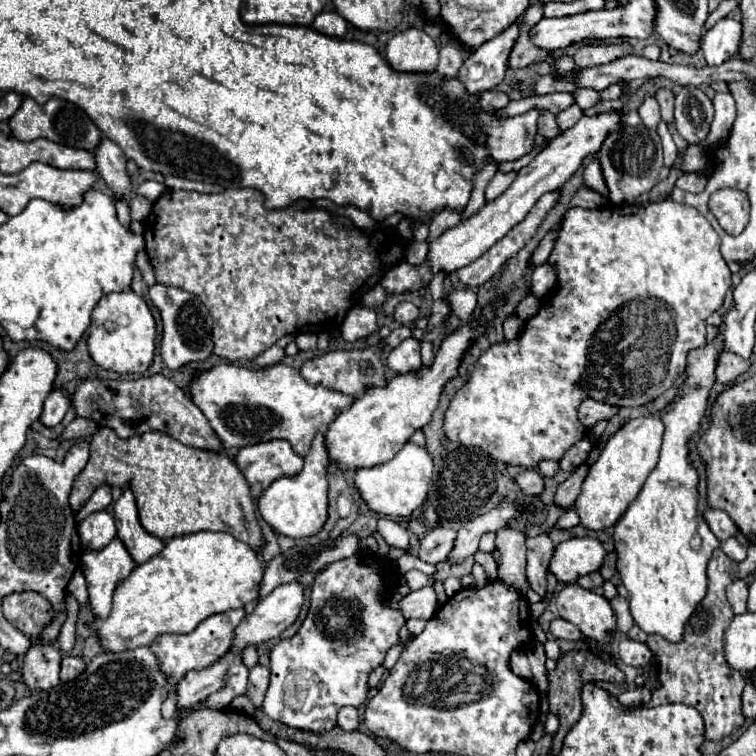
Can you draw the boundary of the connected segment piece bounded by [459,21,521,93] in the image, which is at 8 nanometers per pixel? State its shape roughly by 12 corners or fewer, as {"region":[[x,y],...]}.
{"region":[[521,21],[471,53],[459,71],[467,91],[505,79]]}

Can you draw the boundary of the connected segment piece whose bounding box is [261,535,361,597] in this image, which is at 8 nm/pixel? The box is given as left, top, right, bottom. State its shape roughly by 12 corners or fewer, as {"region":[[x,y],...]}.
{"region":[[357,535],[295,545],[267,563],[261,597],[359,551]]}

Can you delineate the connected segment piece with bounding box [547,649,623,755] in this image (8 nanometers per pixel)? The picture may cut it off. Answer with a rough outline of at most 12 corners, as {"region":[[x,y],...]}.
{"region":[[591,651],[561,655],[549,673],[549,711],[561,721],[551,753],[581,717],[589,681],[623,683],[623,673]]}

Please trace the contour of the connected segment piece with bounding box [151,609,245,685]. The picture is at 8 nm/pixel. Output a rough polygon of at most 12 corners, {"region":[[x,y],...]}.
{"region":[[245,609],[207,617],[193,633],[151,649],[175,685],[225,655]]}

